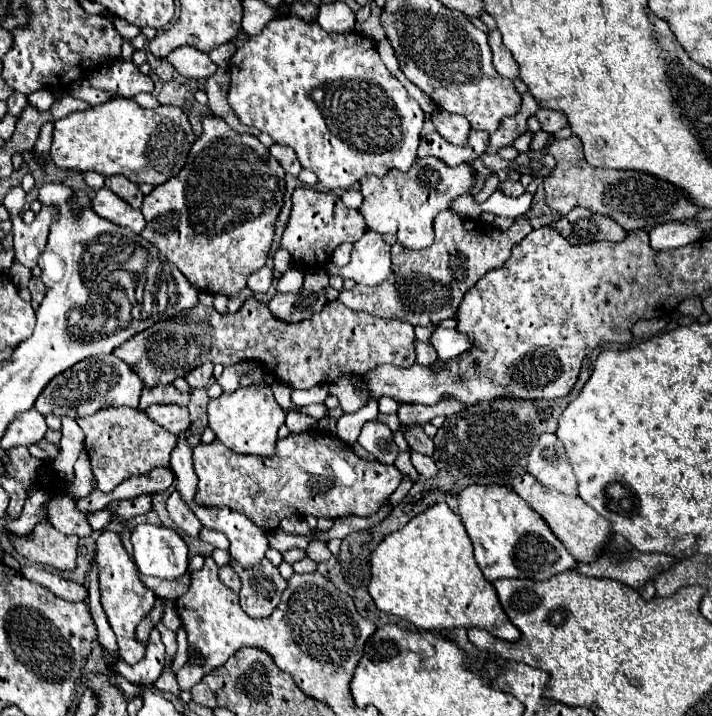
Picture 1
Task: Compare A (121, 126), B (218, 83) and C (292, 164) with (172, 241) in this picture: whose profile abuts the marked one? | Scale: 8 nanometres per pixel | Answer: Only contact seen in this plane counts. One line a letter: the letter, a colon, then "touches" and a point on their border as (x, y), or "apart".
A: touches (181, 167)
B: touches (232, 128)
C: touches (276, 160)

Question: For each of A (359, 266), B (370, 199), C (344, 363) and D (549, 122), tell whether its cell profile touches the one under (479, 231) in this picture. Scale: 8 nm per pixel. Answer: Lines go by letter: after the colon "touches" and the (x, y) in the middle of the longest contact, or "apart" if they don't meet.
A: touches (384, 278)
B: touches (433, 234)
C: touches (374, 314)
D: apart

